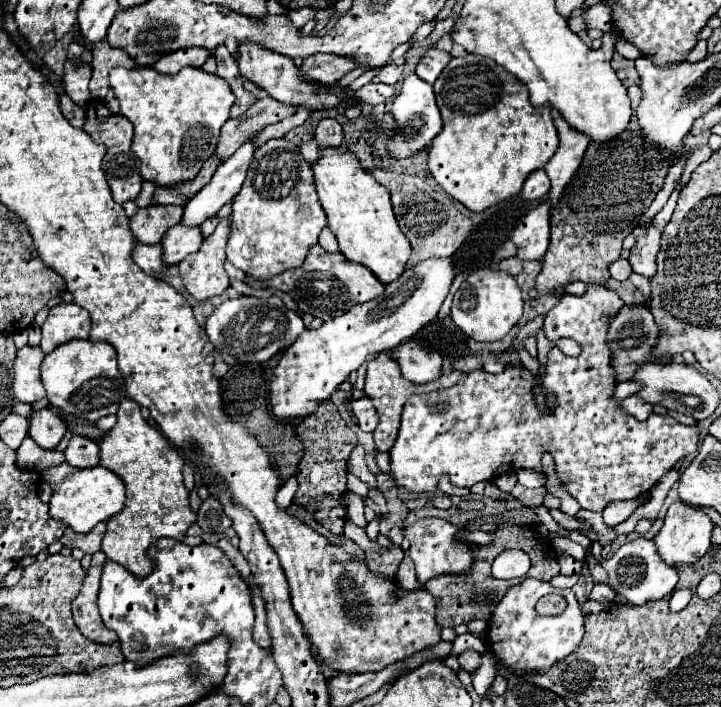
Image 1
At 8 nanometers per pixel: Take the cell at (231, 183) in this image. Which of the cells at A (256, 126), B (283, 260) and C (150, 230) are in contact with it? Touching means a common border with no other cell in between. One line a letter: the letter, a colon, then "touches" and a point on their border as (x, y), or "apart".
A: touches (238, 148)
B: touches (245, 175)
C: touches (182, 215)

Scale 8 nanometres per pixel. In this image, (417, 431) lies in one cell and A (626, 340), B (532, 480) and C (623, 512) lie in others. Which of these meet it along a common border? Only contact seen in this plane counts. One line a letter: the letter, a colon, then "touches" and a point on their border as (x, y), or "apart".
A: touches (609, 345)
B: touches (531, 471)
C: touches (620, 499)

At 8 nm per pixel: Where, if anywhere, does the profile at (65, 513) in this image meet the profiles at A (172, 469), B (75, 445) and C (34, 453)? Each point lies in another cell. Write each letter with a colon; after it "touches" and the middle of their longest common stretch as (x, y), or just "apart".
A: touches (123, 486)
B: touches (80, 468)
C: touches (53, 466)

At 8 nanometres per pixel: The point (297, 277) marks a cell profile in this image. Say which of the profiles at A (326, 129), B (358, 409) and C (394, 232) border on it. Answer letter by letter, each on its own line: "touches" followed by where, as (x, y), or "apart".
A: apart
B: apart
C: touches (363, 266)

